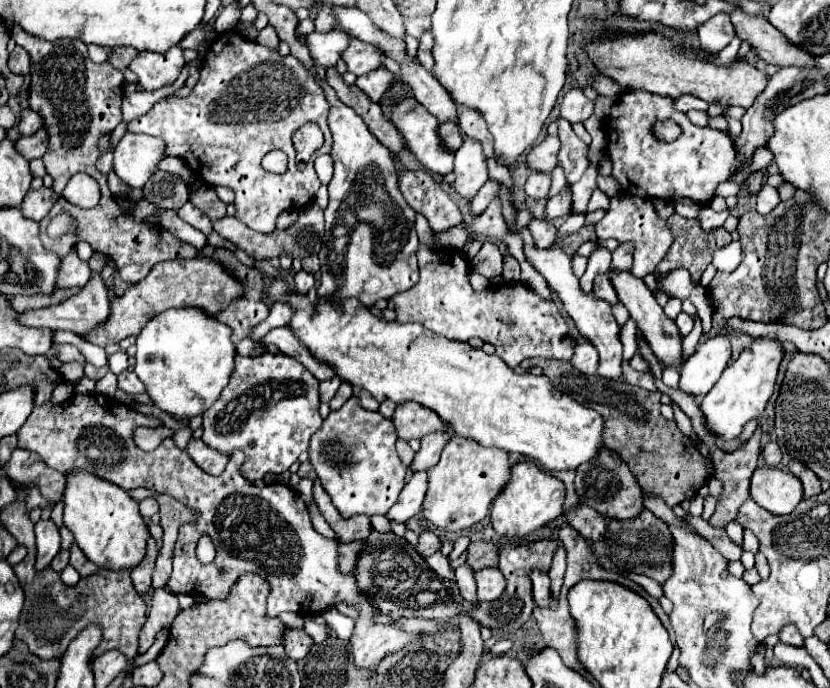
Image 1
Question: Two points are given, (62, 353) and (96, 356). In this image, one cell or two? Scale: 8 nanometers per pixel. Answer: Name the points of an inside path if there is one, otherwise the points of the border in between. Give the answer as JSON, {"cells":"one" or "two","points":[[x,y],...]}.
{"cells":"two","points":[[55,343],[74,345],[83,354],[83,357],[86,359],[86,362]]}

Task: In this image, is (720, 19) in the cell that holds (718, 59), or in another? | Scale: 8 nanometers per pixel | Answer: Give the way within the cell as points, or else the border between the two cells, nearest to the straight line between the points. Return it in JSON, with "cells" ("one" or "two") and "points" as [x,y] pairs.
{"cells":"two","points":[[709,56],[725,49],[733,41],[736,34]]}

